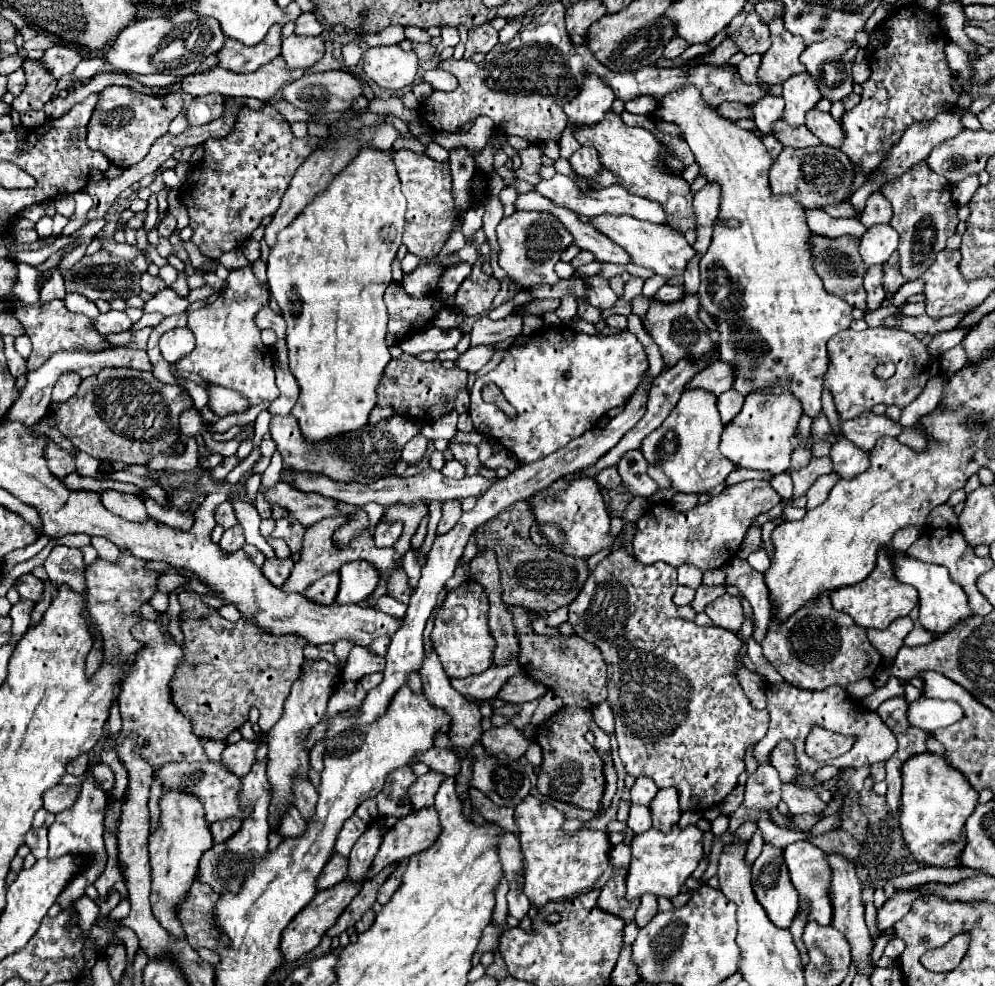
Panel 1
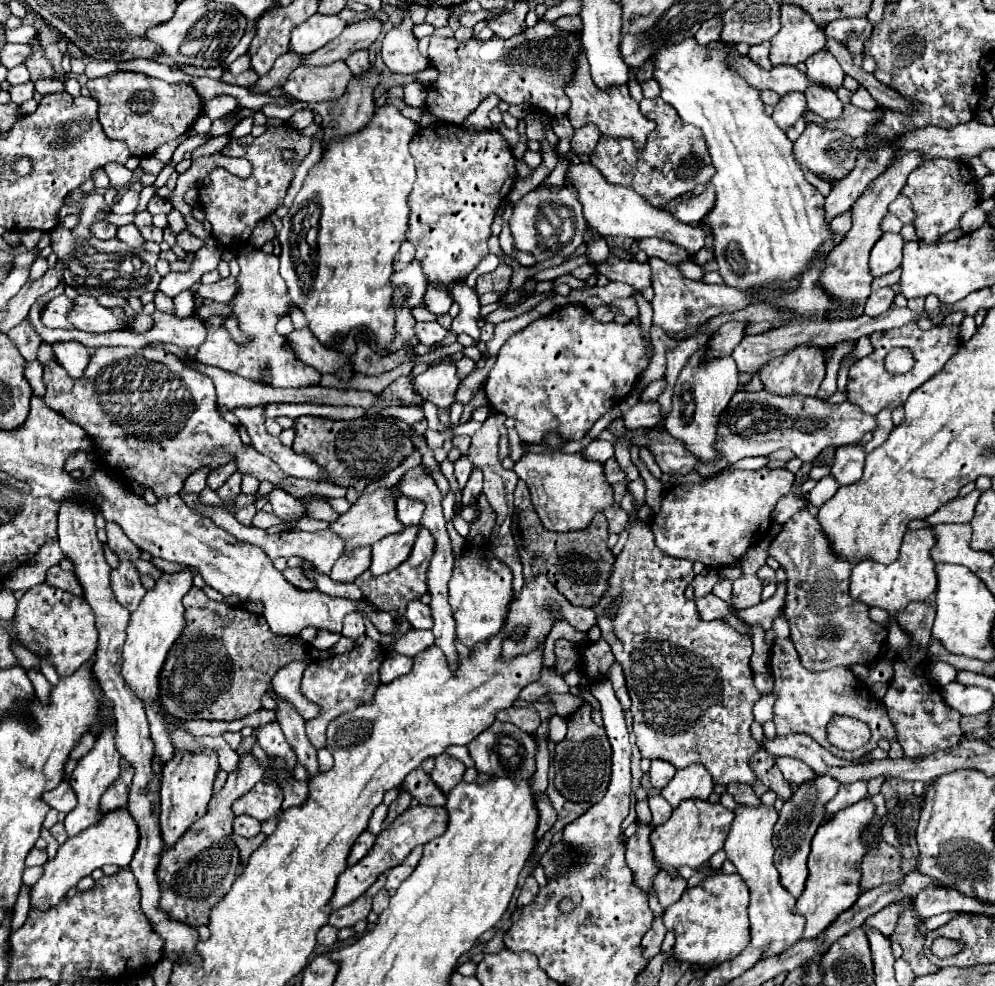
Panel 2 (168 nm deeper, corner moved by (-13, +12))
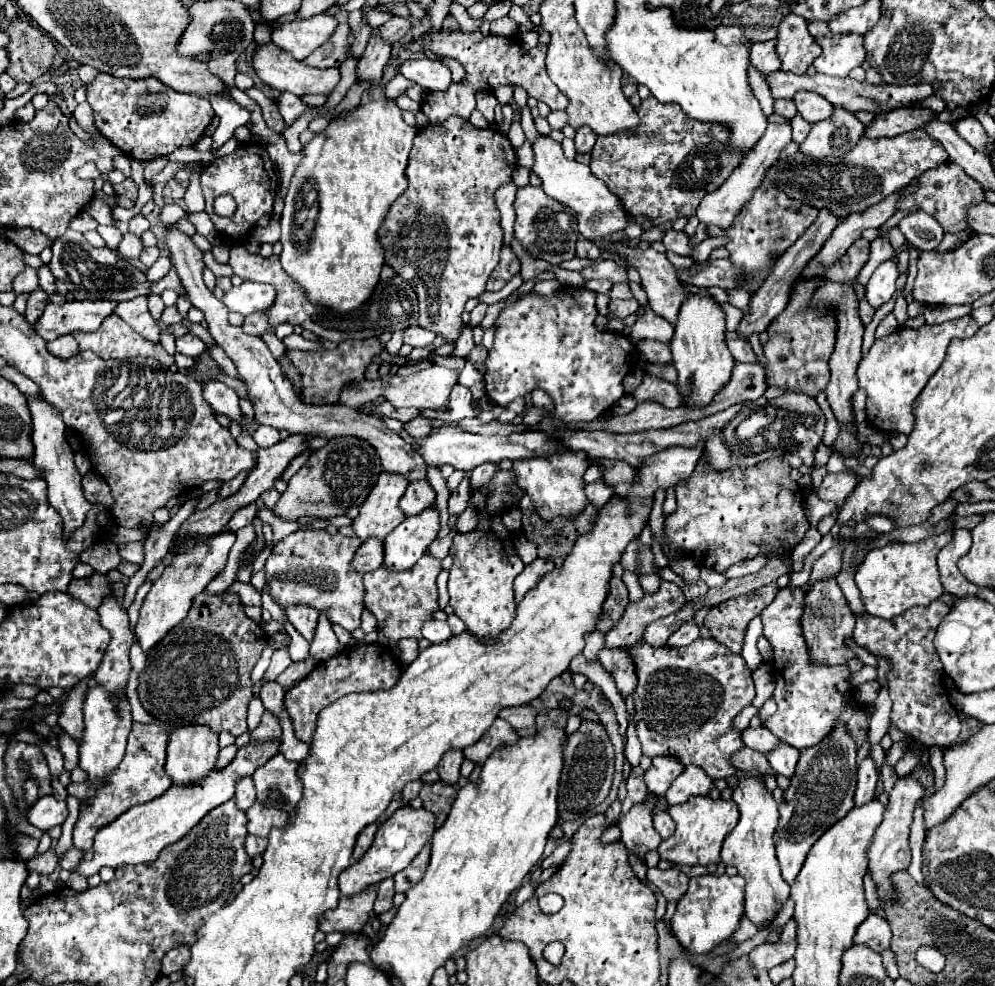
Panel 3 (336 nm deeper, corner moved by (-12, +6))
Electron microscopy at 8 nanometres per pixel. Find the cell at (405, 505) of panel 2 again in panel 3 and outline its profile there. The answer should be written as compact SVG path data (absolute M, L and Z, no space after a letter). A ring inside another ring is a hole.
M411 482L399 506L405 512L405 516L413 516L425 510L427 506L433 506L433 502L435 502L435 490L429 482Z

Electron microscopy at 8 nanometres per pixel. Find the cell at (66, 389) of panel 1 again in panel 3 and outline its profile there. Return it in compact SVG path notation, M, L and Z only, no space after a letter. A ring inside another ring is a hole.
M69 334L63 338L55 338L53 342L47 342L47 350L57 358L71 358L79 352L79 346L77 346L75 336Z

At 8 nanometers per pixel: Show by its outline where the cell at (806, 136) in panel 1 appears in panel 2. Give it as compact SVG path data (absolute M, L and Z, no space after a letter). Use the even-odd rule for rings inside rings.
M846 104L844 106L844 112L838 120L820 120L820 116L816 116L814 112L806 110L804 112L804 120L806 122L812 122L812 124L820 124L820 128L828 128L828 130L840 130L852 138L860 138L868 132L868 128L878 122L882 116L880 110L872 110L872 112L866 112L866 110L860 110L852 104Z

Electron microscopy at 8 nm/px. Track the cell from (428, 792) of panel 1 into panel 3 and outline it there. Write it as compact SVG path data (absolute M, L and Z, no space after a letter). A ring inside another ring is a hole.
M449 750L449 752L441 758L437 772L439 772L439 776L441 776L441 780L443 780L445 784L451 784L451 786L457 784L457 780L459 780L459 768L461 768L463 760L465 760L463 750Z

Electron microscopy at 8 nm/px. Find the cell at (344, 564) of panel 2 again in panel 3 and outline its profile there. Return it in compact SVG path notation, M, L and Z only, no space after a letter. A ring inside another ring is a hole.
M367 538L353 558L353 568L361 574L377 570L383 564L383 540Z

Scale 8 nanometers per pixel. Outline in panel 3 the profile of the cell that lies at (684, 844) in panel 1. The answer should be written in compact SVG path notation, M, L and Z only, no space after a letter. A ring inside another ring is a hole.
M693 796L685 804L679 806L669 806L669 816L677 824L675 834L667 840L663 840L657 848L659 856L663 860L669 860L677 866L707 866L711 862L719 864L719 852L725 836L737 826L739 820L739 810L733 800L711 800L709 796Z

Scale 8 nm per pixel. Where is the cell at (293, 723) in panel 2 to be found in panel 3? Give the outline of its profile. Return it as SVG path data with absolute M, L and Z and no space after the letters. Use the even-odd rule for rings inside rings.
M269 680L269 682L263 682L263 686L259 690L259 696L263 700L263 706L269 712L273 712L273 714L279 716L281 706L283 706L283 688L275 680Z

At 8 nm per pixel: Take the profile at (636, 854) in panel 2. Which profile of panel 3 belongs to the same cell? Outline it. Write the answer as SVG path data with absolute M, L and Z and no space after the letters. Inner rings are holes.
M651 794L641 804L635 804L621 820L621 840L627 848L631 848L637 856L643 858L647 850L655 850L661 844L661 836L653 828L653 808L657 804L657 796Z

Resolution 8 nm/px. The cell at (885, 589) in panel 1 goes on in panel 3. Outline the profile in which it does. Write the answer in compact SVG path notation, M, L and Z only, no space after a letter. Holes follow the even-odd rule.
M943 532L913 544L887 544L873 548L855 572L855 584L861 590L865 612L879 618L895 618L911 606L927 606L943 594L937 570L937 554L953 538L953 532Z

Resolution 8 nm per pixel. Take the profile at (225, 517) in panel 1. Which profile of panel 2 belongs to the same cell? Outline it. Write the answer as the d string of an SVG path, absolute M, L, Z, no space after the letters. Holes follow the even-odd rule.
M236 472L236 474L232 474L218 490L216 490L216 494L218 494L218 498L220 500L224 500L224 504L226 506L230 506L230 504L234 504L234 500L236 500L236 496L242 492L240 490L240 484L242 484L242 474L240 472Z

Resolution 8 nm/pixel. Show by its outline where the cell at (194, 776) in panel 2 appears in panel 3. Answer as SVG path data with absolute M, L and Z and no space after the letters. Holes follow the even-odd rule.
M179 726L169 734L165 770L173 784L199 782L219 756L219 734L207 726Z

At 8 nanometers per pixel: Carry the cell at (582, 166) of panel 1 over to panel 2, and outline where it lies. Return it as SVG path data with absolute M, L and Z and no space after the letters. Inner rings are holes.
M586 124L584 128L576 130L572 136L572 152L576 154L592 154L600 140L600 130L594 124Z

